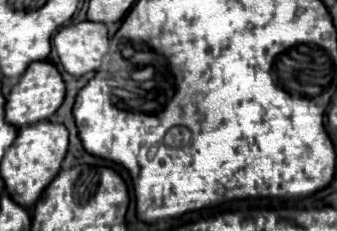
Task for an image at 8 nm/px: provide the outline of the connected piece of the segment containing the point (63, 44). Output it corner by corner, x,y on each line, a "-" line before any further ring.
94,21
66,25
56,33
52,43
64,69
70,75
82,77
100,67
108,51
108,27

